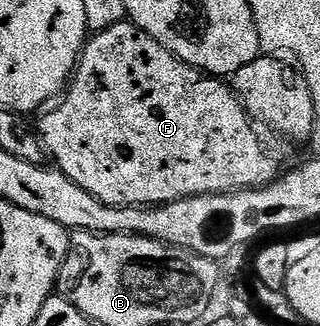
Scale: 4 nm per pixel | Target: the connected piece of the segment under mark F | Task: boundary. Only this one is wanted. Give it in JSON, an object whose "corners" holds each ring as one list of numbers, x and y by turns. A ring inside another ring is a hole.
{"corners":[[129,21,117,23,115,27,109,27,107,31,99,31,87,42,60,102,54,106,51,106,41,116,43,119,39,121,38,128,36,128,45,154,49,158,51,155,54,158,53,166,57,170,63,171,72,181,76,181,76,185,80,185,80,189,88,189,88,193,92,193,92,197,113,207,154,207,158,203,171,203,193,195,218,195,221,191,241,191,252,187,265,187,266,184,273,183,280,174,277,161,262,148,262,143,258,140,257,133,254,132,255,124,252,122,252,117,242,106,241,99,234,94,233,86,221,78,200,72,192,65,180,61,180,57,176,57,168,49,164,49,164,45,160,45,160,41,148,37,148,33,144,33]]}

